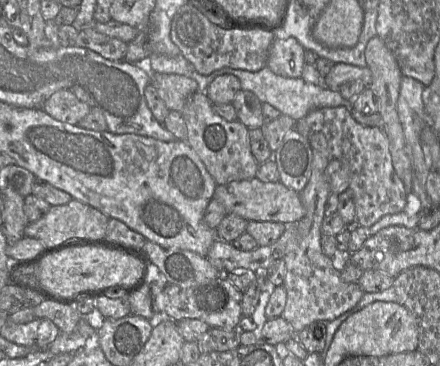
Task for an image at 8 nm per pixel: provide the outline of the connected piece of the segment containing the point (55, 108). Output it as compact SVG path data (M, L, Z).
M62 89L45 100L42 109L56 120L77 125L91 107L80 101L71 89Z

